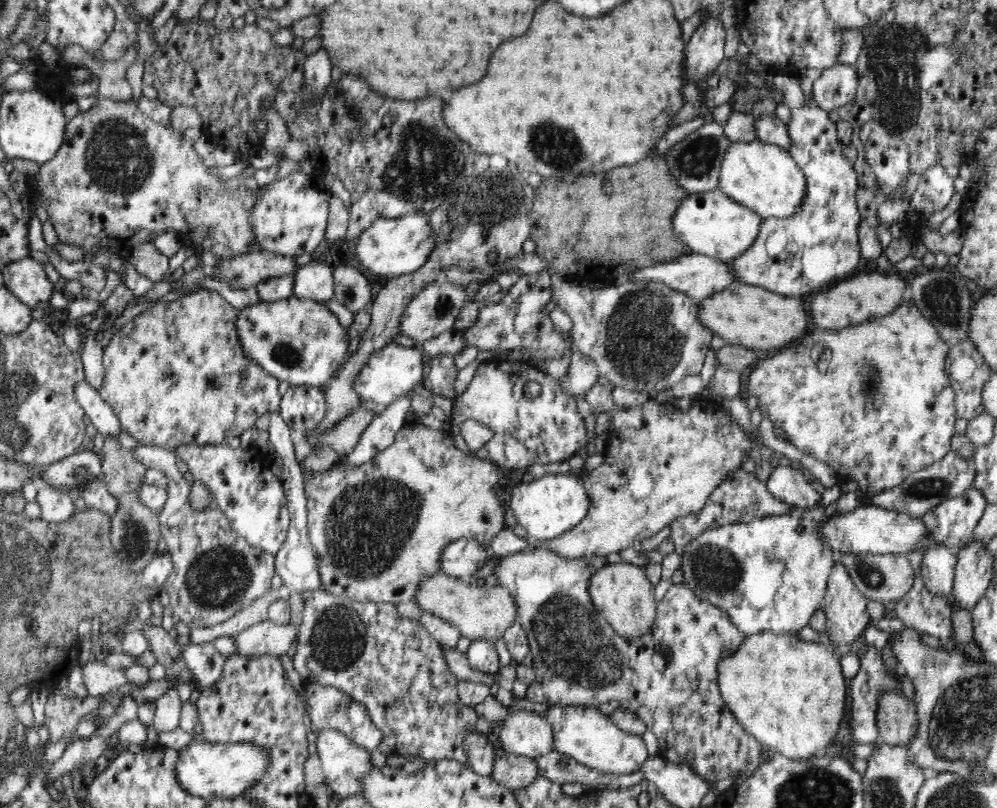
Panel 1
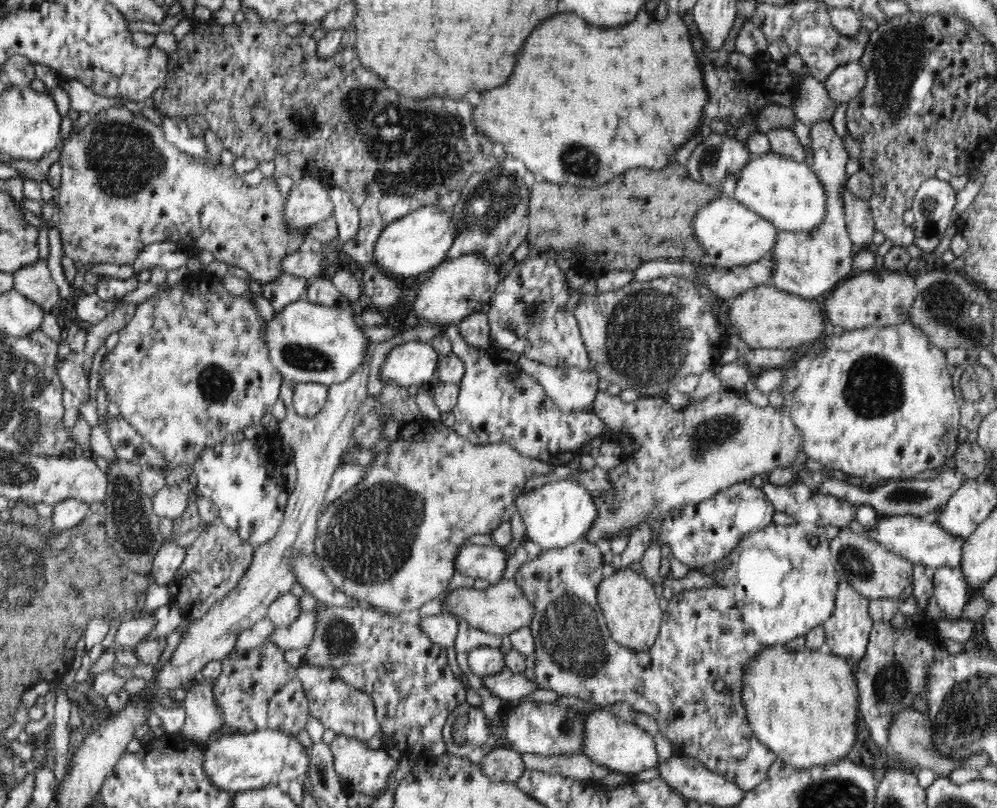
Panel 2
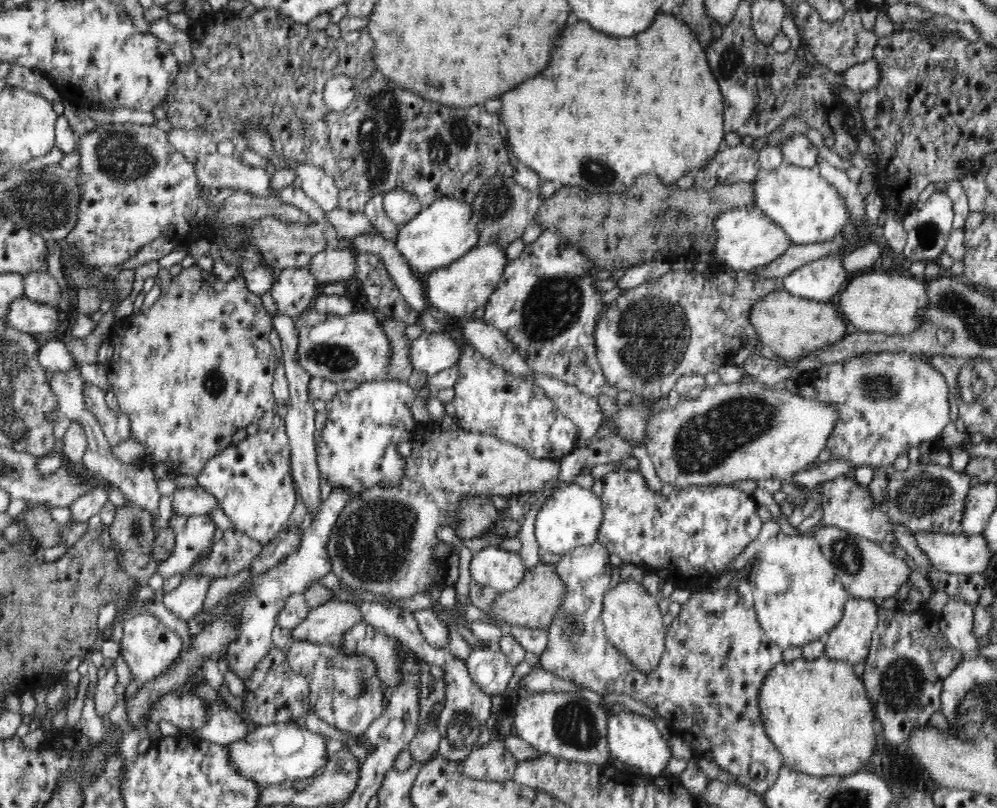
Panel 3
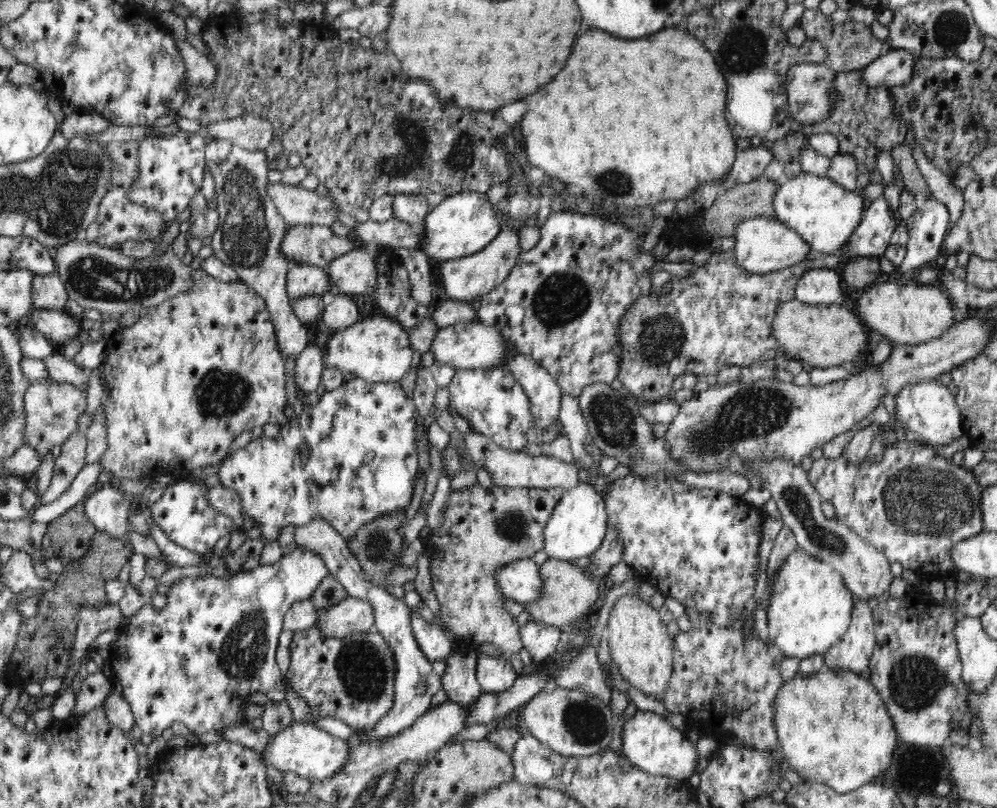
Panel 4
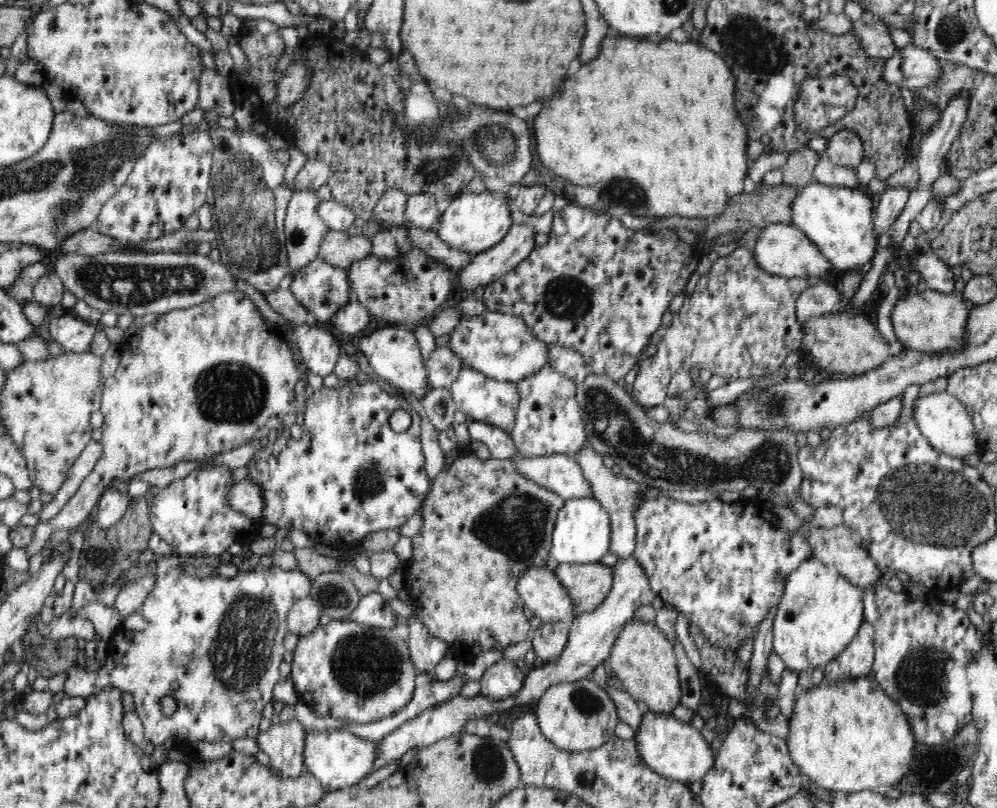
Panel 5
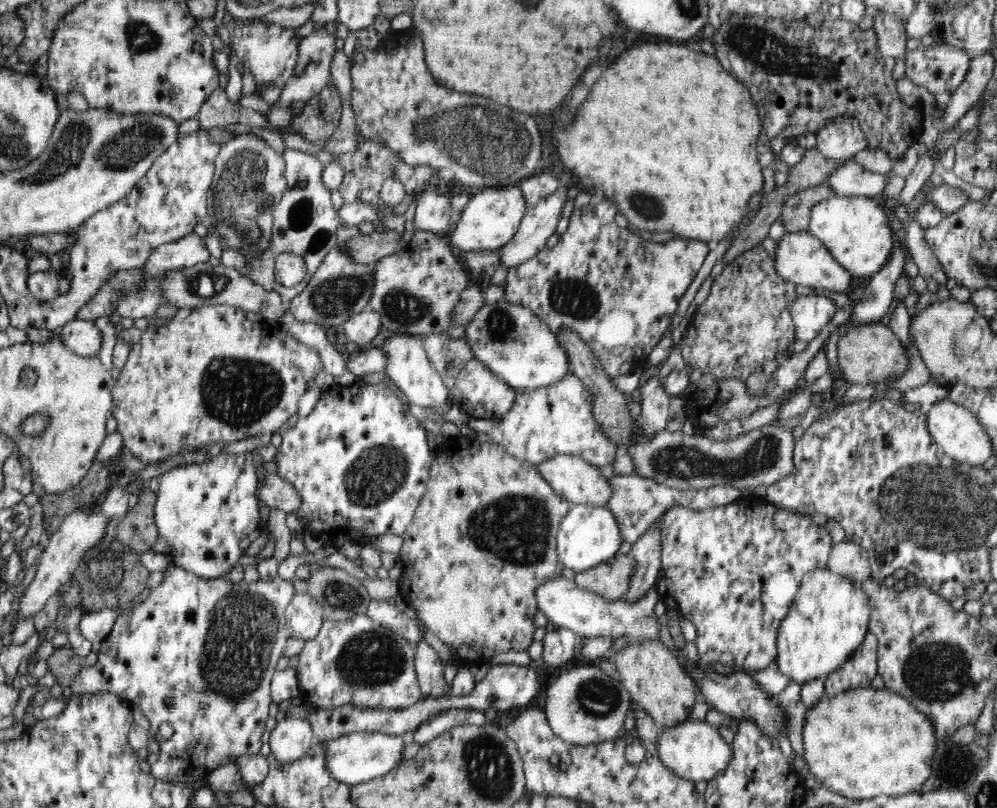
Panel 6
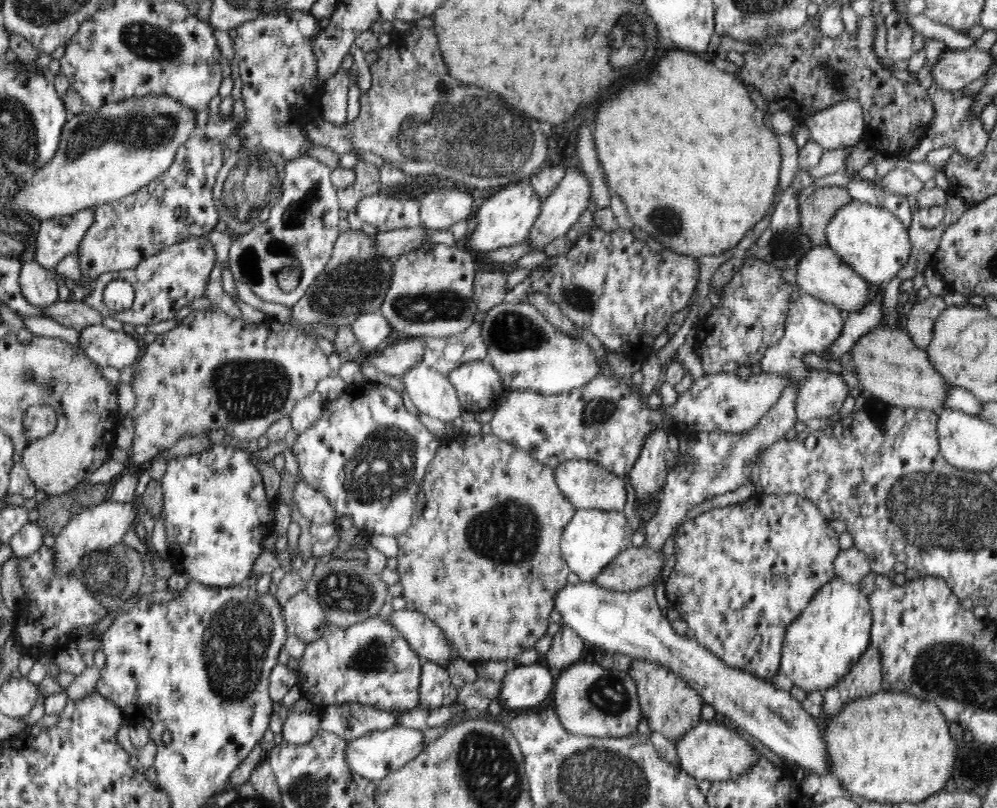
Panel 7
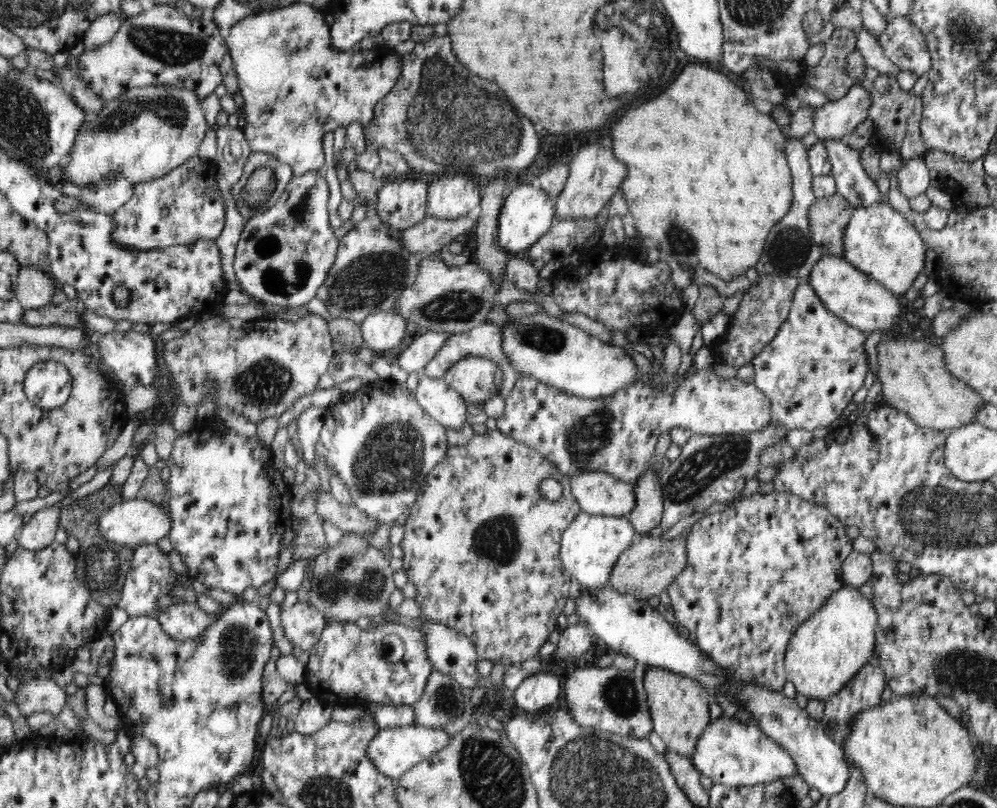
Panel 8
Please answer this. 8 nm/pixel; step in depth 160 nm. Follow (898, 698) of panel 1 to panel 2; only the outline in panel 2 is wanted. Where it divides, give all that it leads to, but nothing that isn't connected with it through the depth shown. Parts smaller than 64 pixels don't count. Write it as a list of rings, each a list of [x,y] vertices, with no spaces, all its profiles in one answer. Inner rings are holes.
[[[913,707],[894,714],[888,733],[890,749],[905,762],[917,764],[919,769],[930,768],[938,776],[946,778],[958,766],[956,761],[946,759],[934,750],[930,719]]]

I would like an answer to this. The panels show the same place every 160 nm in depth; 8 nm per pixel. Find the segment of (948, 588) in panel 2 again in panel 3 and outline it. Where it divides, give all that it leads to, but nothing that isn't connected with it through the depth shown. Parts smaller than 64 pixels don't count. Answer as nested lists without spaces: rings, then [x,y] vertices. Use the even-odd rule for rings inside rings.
[[[950,596],[940,615],[939,627],[952,648],[967,658],[976,656],[980,644],[972,633],[974,607],[966,604],[961,597]]]

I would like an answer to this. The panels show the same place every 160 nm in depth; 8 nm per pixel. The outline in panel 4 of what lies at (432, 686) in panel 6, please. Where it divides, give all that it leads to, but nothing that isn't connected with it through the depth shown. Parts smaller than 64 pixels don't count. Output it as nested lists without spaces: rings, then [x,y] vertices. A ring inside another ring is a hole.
[[[410,608],[410,622],[420,650],[430,663],[446,660],[455,652],[452,638],[436,622],[422,619],[418,611]]]

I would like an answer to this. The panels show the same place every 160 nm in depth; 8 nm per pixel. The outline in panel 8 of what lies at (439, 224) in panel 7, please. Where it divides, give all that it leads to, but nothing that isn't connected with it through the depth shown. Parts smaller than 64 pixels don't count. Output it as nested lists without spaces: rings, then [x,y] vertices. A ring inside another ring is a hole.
[[[439,175],[428,188],[426,216],[450,220],[474,214],[480,207],[479,194],[479,184],[472,177]]]

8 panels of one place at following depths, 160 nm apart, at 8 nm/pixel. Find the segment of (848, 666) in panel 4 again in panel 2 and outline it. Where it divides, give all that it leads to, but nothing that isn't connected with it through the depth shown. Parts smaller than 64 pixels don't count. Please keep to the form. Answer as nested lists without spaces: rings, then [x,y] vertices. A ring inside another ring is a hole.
[[[840,580],[834,598],[834,612],[822,624],[825,632],[825,649],[841,656],[849,665],[862,661],[862,656],[866,654],[869,634],[873,626],[872,617],[868,612],[869,601],[846,580]]]

